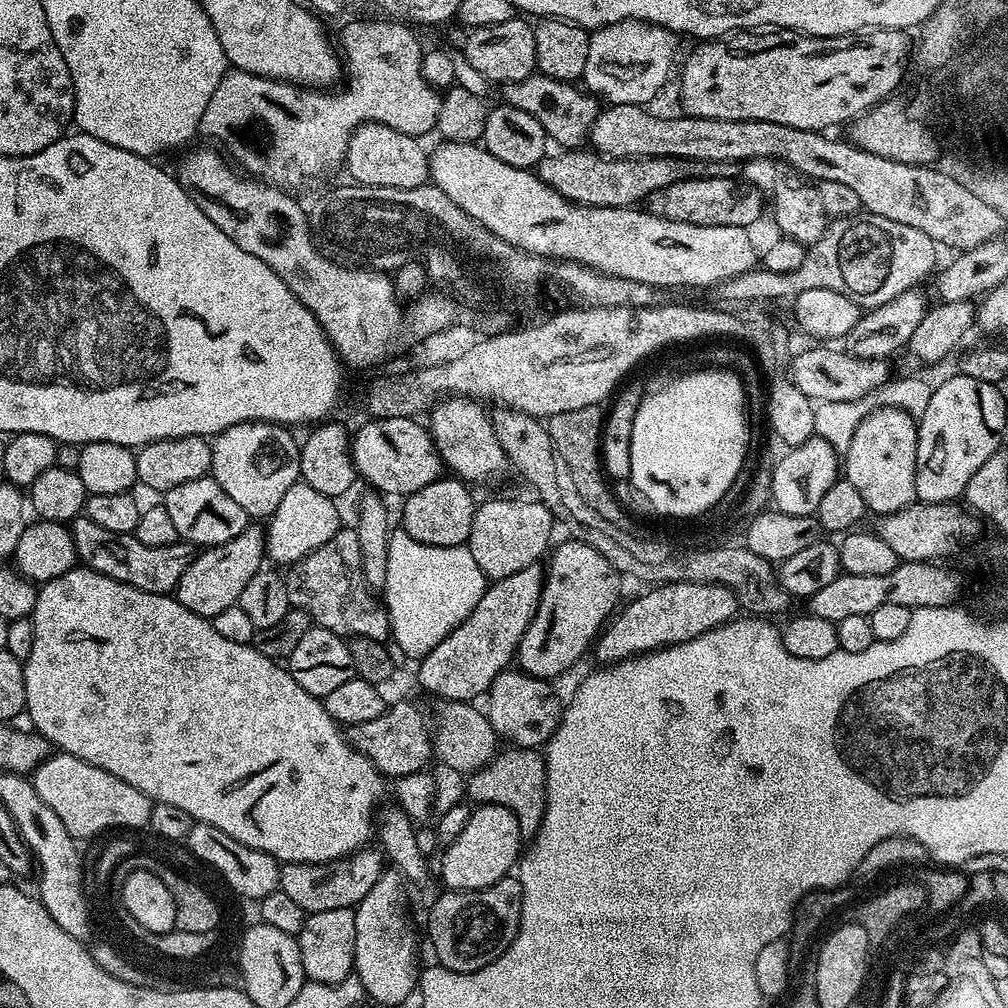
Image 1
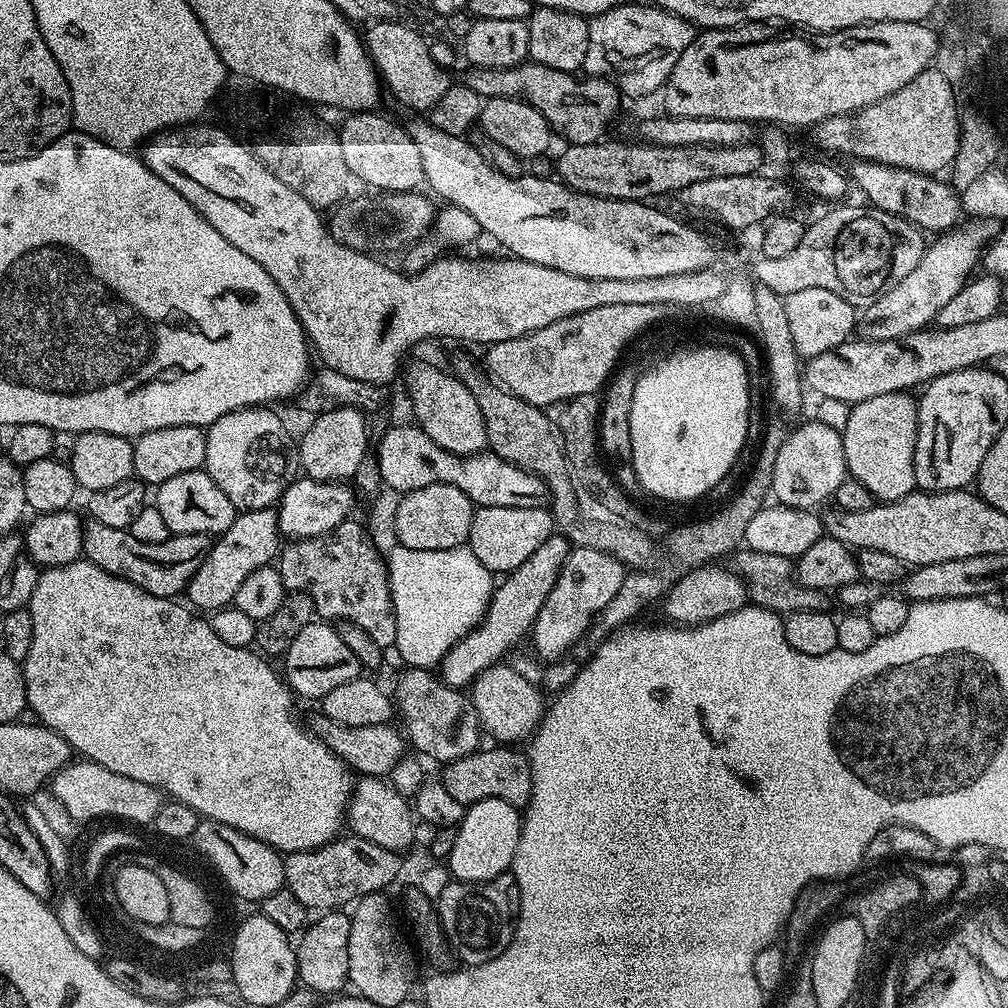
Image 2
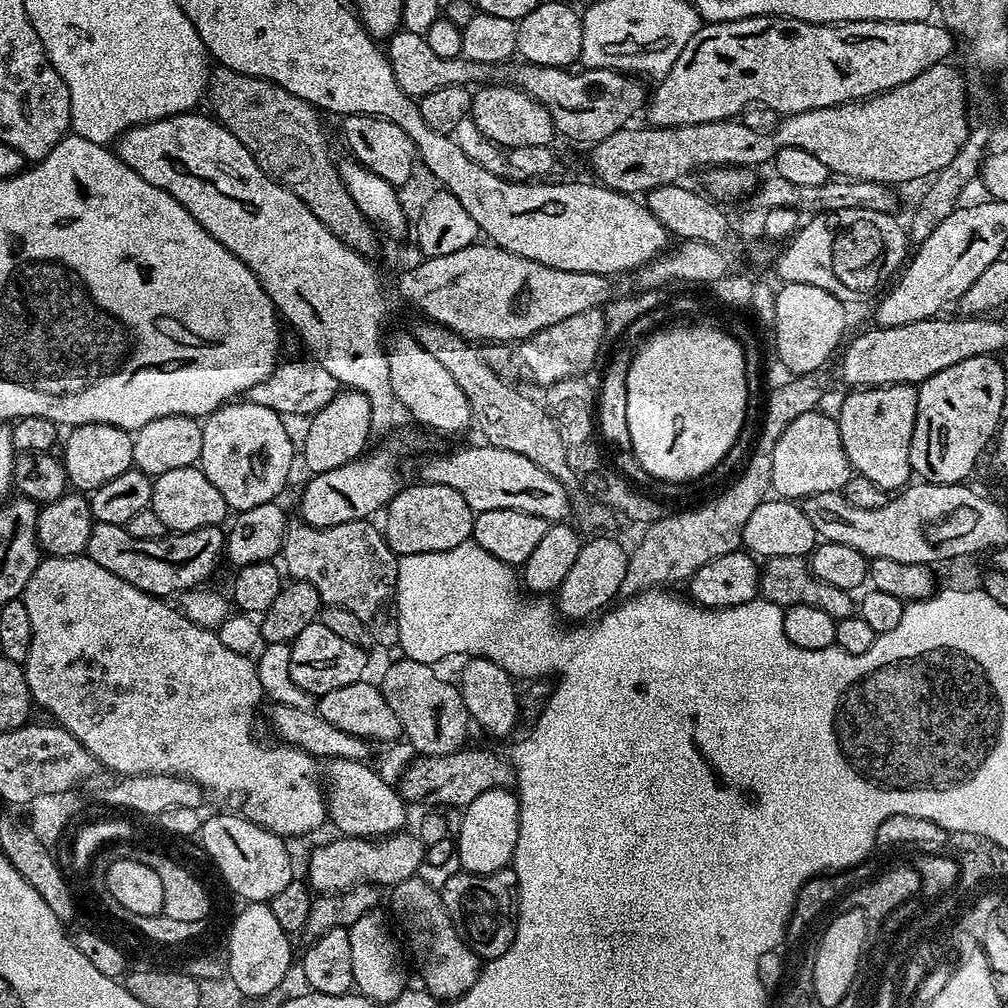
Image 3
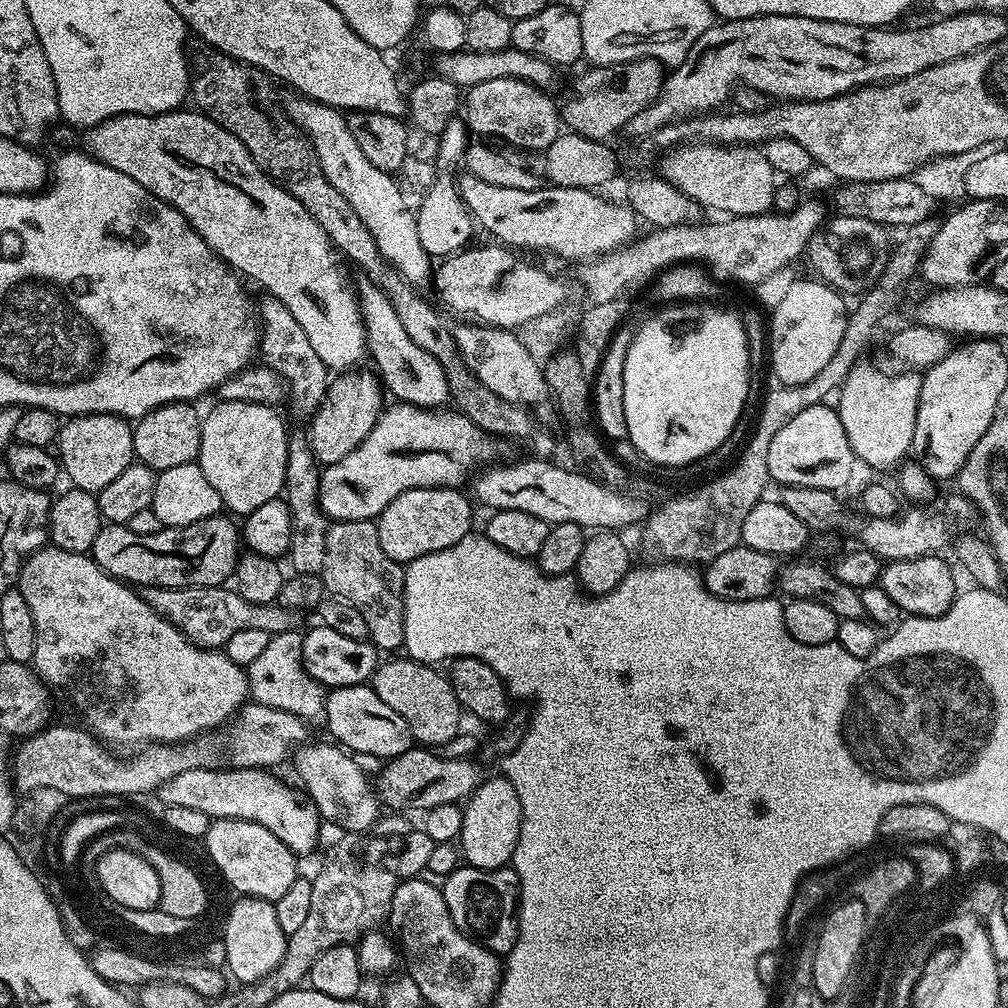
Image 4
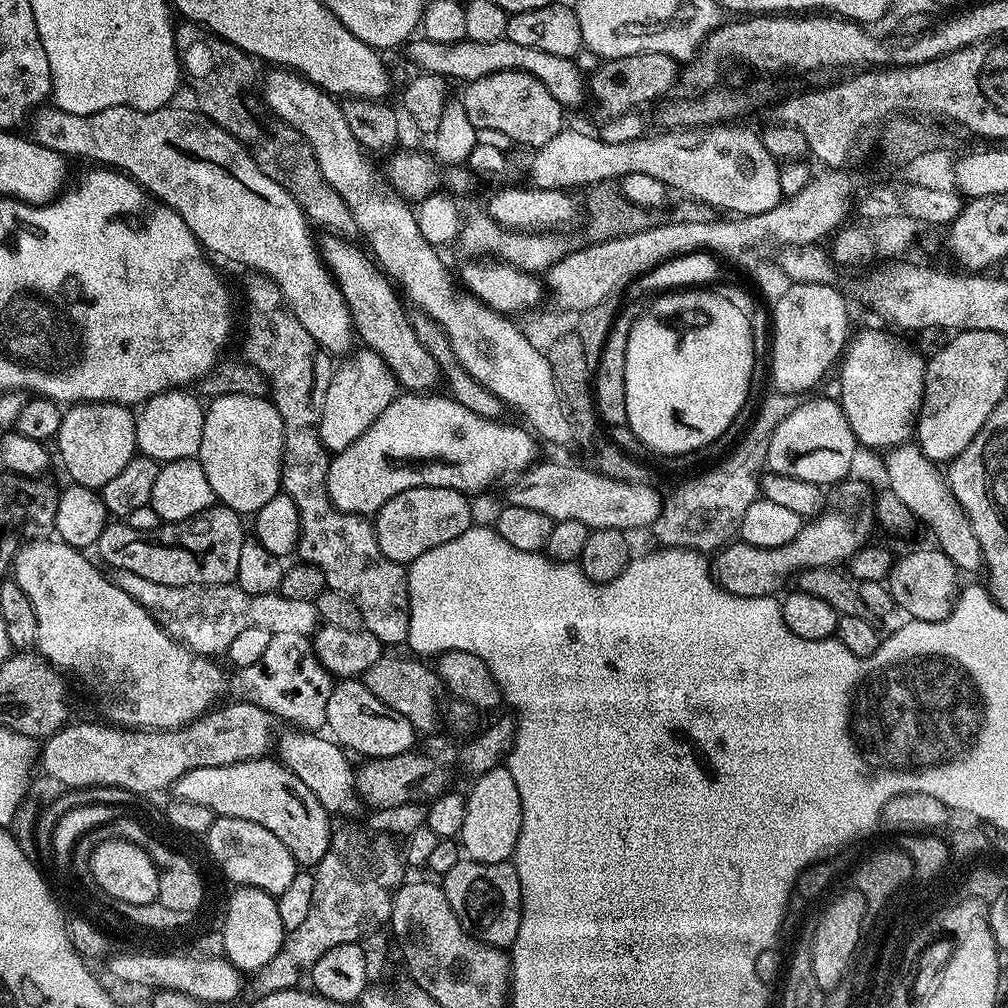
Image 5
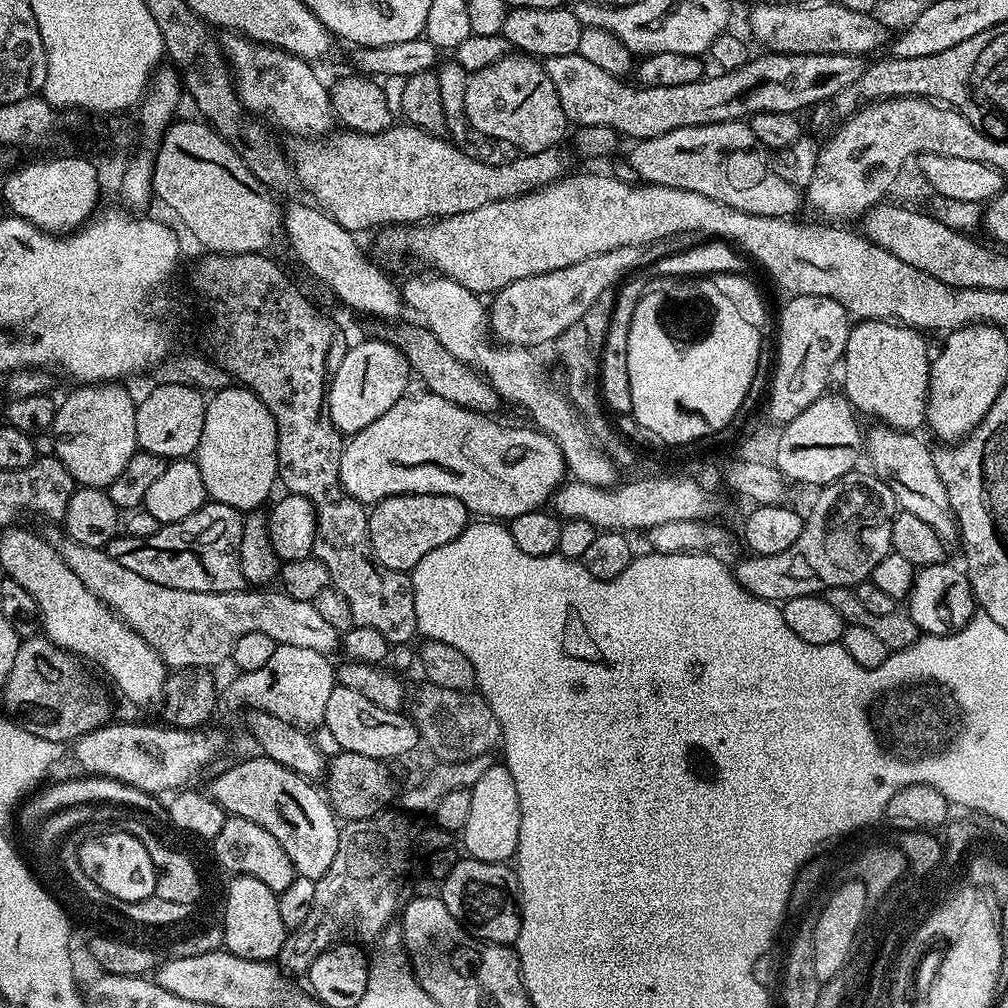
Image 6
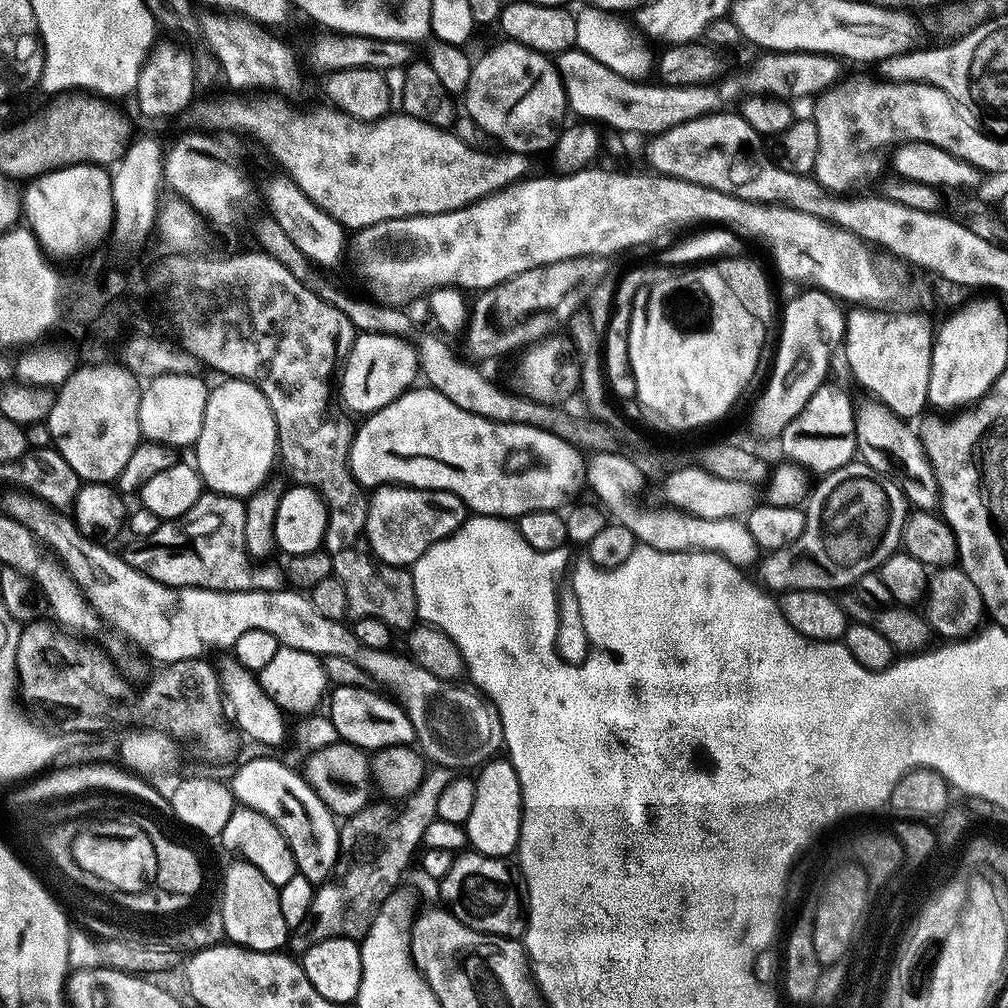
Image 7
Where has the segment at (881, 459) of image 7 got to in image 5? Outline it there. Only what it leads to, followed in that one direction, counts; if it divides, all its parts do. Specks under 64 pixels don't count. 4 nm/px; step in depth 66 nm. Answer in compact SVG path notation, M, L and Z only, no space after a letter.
M915 442L887 449L885 456L888 456L884 460L887 487L916 515L923 527L925 524L932 531L935 547L944 552L961 573L981 571L982 557L978 538L974 538L974 526L970 526L970 518L966 518L962 506L954 498L945 473L936 469L939 468L937 461L928 458Z

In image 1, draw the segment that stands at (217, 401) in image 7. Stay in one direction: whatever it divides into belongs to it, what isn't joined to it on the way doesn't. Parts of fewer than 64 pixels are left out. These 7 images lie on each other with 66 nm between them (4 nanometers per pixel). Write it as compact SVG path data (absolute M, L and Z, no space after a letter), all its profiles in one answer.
M251 420L242 422L238 426L230 426L226 431L218 433L211 441L212 446L212 471L210 473L213 480L246 510L250 518L267 518L278 510L278 502L282 502L286 490L294 486L300 480L300 444L291 436L289 429L282 424L271 424L261 420Z

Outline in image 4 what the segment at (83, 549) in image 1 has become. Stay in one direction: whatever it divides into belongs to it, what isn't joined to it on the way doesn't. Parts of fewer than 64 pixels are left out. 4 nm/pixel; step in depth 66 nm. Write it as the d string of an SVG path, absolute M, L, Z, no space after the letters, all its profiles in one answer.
M217 514L210 518L202 518L202 522L194 522L185 528L165 528L161 526L154 534L134 534L128 529L127 524L109 524L105 523L101 527L98 538L94 538L94 546L91 550L91 557L103 572L109 572L115 580L123 580L132 586L139 586L141 589L146 588L219 588L227 585L233 579L236 571L236 561L242 552L242 536L236 528L227 520L229 517L224 514Z

